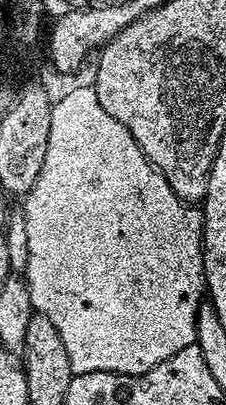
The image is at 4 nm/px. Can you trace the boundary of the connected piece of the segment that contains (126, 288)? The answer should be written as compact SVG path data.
M92 86L77 87L69 91L65 96L60 96L57 101L61 106L61 117L55 117L55 147L51 147L53 153L57 153L61 159L57 159L57 165L61 165L63 171L63 187L59 205L51 211L41 213L25 213L27 221L27 269L23 276L28 283L31 305L36 314L47 317L55 329L63 331L63 327L107 327L107 339L117 339L127 347L131 347L129 363L119 365L119 375L142 375L155 365L167 361L167 357L175 357L179 349L187 349L197 342L197 314L201 304L207 295L205 286L205 266L203 265L203 249L205 248L205 217L200 206L183 202L171 189L171 185L150 163L149 159L139 149L135 137L103 109L97 100L97 92Z

